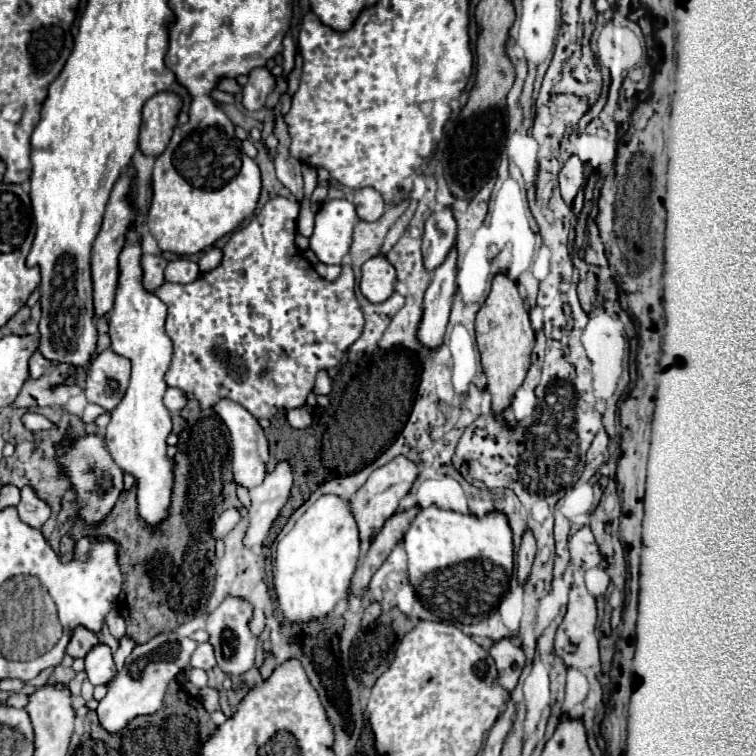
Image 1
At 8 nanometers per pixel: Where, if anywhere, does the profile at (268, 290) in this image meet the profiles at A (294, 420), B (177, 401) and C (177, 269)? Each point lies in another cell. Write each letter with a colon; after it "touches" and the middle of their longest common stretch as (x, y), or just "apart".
A: touches (296, 407)
B: touches (178, 388)
C: touches (183, 283)

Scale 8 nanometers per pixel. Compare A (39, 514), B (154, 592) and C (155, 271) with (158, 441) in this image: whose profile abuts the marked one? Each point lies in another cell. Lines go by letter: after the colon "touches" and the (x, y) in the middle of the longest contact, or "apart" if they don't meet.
A: apart
B: touches (170, 507)
C: touches (141, 277)

